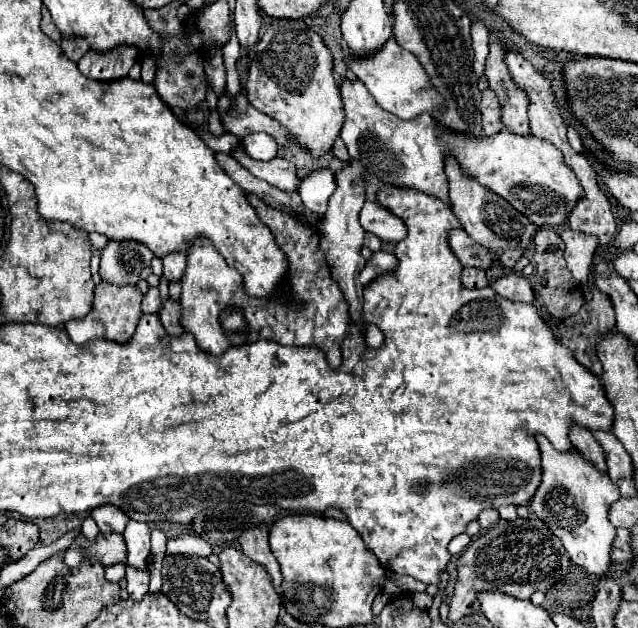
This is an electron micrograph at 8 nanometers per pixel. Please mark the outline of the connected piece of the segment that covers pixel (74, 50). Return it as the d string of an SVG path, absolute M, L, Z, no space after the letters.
M70 37L70 39L64 39L60 45L62 45L66 57L72 61L78 61L90 49L90 45L86 43L84 37Z

